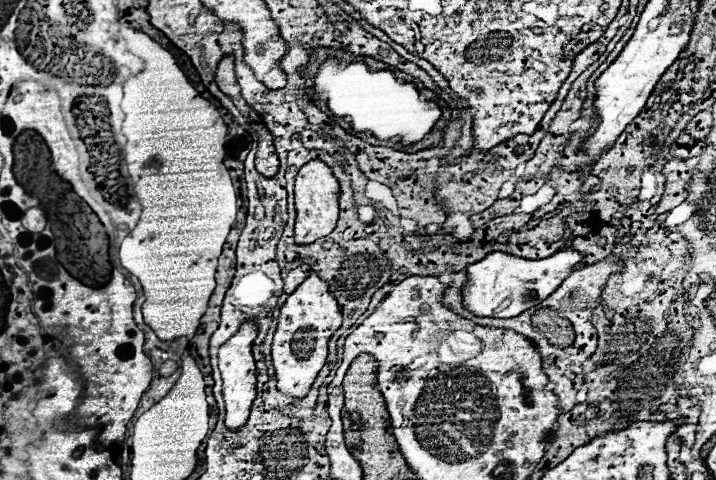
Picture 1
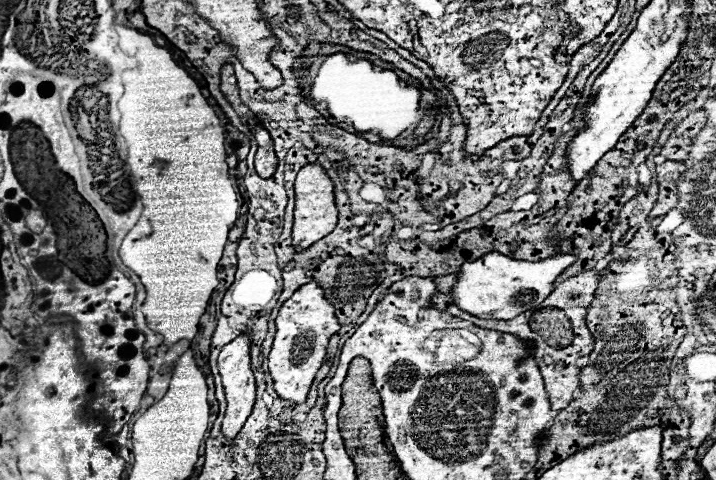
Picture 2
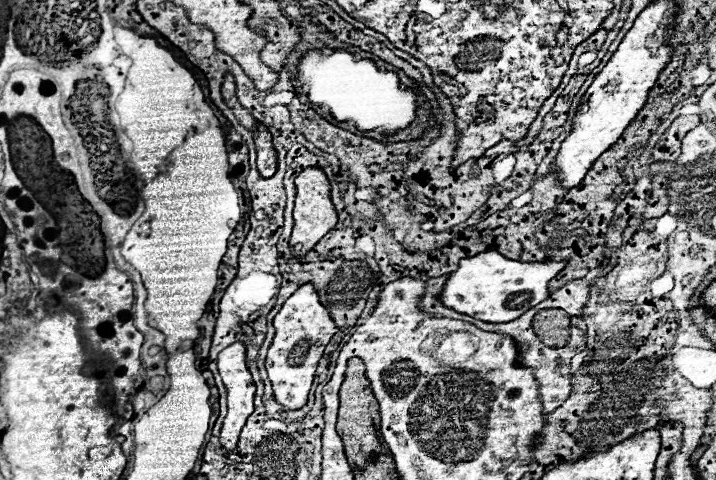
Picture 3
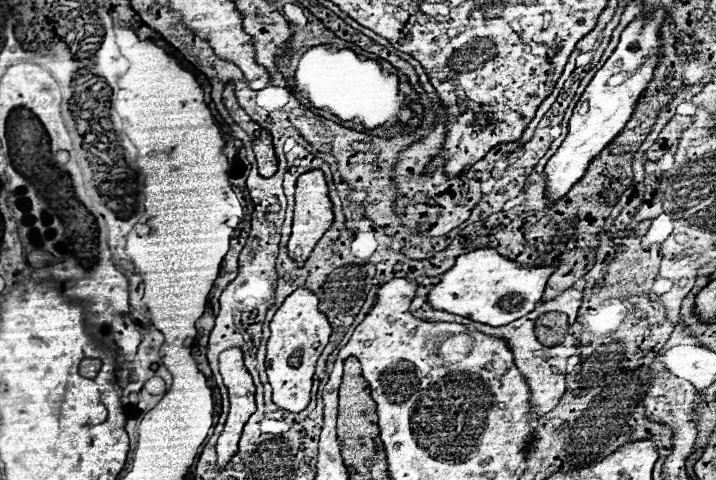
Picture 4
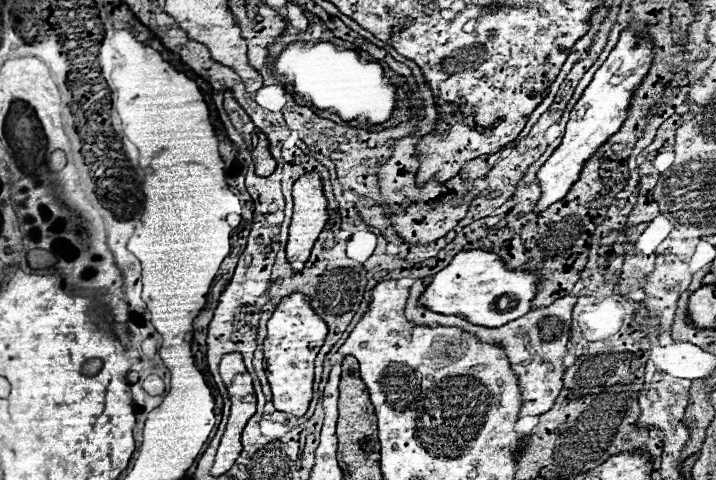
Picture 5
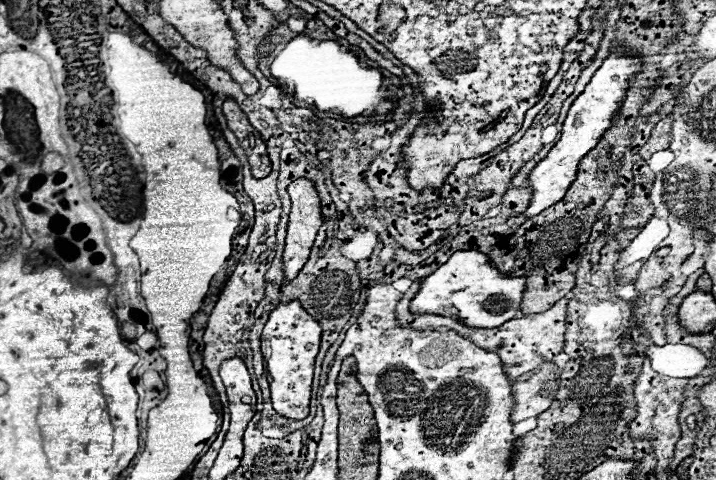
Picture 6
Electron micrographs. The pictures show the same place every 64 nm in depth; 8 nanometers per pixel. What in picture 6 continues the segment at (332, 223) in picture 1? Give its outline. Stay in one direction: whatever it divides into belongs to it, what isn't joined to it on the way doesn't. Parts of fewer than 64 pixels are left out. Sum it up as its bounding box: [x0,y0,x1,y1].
[282,178,322,282]

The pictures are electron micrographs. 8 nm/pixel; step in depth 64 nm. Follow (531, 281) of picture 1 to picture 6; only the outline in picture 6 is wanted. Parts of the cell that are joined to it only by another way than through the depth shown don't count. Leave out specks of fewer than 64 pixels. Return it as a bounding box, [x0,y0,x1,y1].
[410,250,524,328]

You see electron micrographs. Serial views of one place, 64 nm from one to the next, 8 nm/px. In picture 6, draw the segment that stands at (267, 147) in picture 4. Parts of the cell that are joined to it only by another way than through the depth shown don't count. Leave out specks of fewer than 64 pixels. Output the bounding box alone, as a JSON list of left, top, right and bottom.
[248,140,270,178]

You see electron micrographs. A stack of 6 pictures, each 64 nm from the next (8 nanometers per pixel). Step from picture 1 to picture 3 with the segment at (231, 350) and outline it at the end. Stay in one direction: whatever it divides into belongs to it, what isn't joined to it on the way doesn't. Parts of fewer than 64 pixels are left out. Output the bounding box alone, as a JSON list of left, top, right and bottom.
[218,342,256,454]

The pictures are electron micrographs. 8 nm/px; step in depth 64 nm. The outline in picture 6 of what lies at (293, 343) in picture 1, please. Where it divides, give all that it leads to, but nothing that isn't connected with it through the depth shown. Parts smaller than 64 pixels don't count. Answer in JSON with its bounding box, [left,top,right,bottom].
[262,300,322,420]

